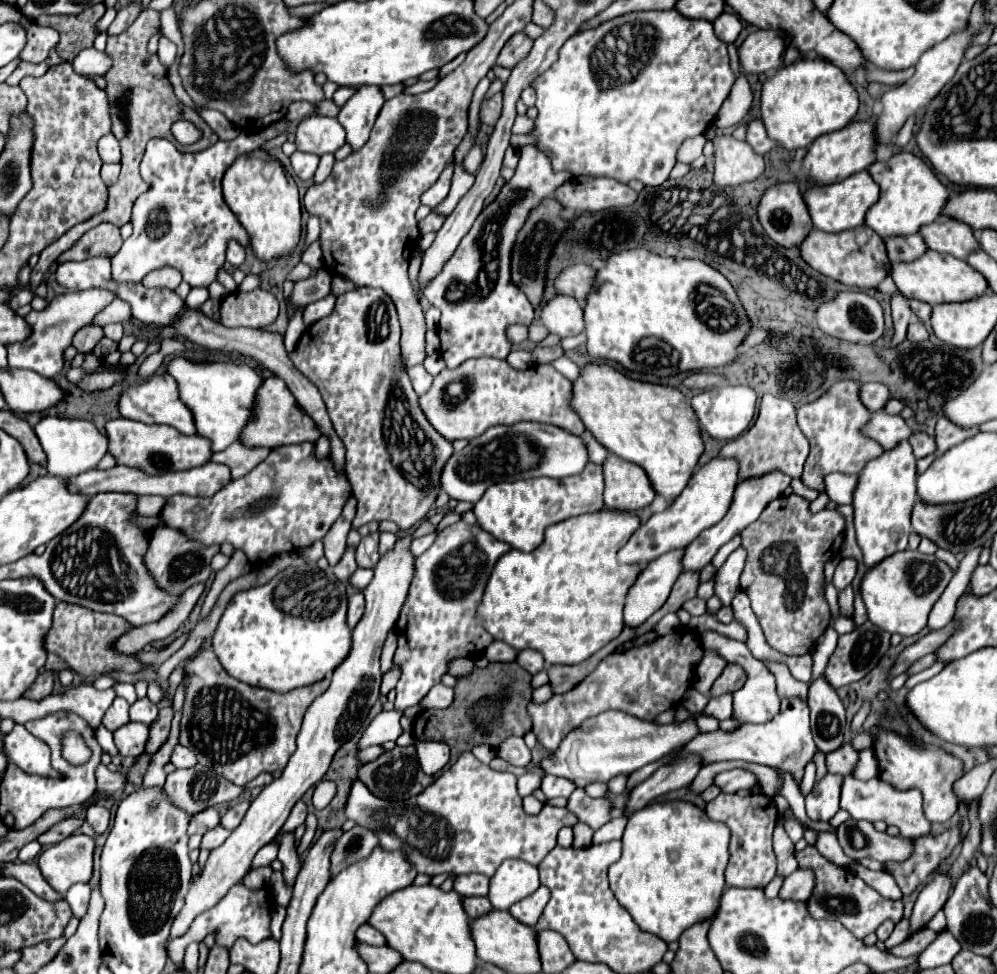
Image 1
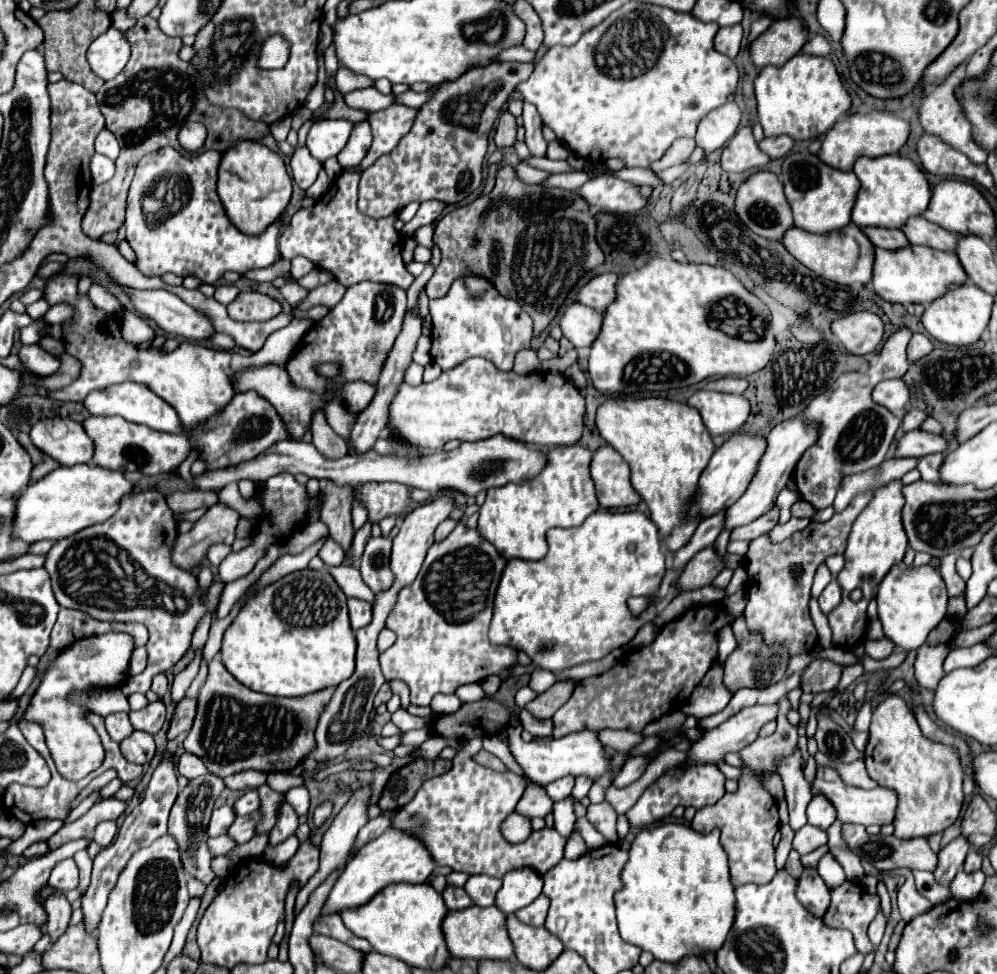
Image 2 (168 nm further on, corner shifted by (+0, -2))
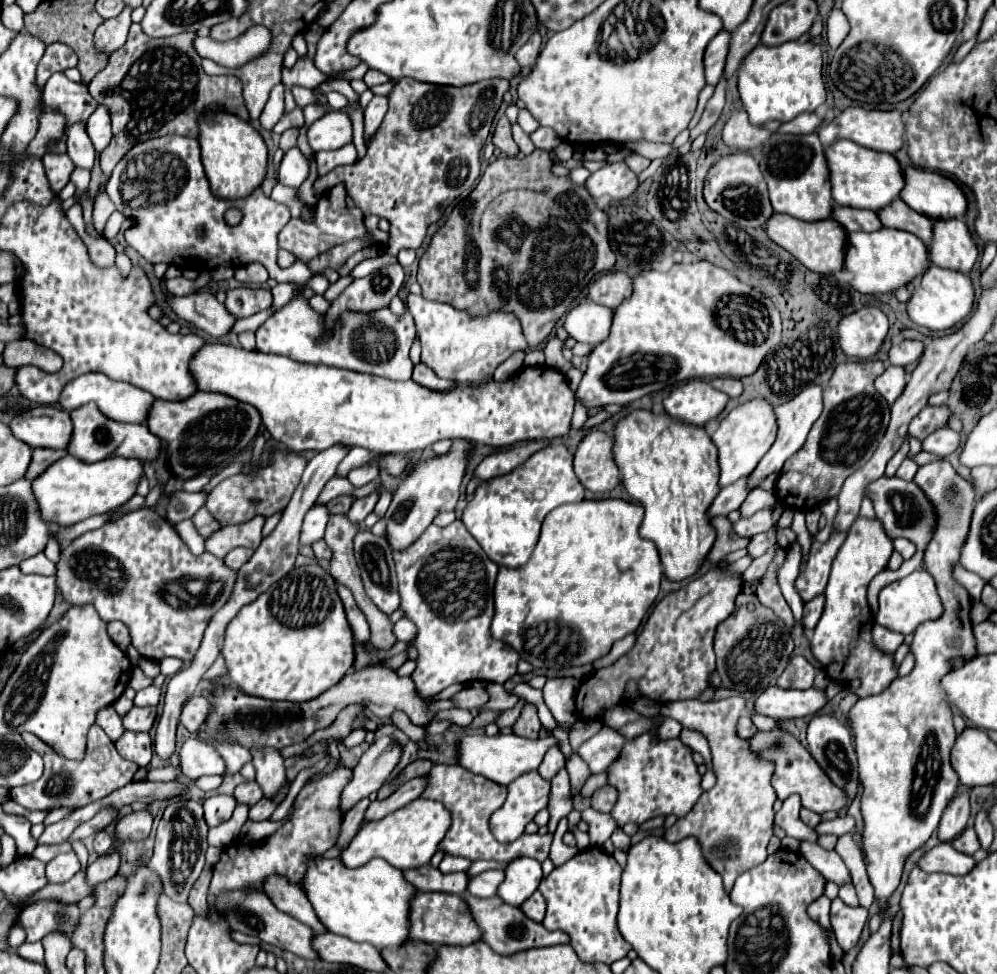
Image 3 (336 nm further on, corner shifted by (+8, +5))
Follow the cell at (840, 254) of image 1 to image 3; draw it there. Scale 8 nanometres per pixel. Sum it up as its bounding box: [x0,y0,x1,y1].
[766,213,846,273]

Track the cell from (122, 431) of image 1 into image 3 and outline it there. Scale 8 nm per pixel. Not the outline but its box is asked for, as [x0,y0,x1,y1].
[68,403,162,463]

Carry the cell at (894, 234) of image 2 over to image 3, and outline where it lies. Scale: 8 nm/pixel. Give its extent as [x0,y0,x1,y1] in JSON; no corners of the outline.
[832,205,882,233]

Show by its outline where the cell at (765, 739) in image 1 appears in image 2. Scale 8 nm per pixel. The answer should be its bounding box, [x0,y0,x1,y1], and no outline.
[778,750,812,832]

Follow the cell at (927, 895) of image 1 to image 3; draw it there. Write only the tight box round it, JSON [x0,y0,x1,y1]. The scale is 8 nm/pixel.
[938,793,970,843]

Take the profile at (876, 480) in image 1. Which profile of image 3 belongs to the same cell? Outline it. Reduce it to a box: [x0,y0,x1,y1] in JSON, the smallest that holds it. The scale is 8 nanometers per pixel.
[812,517,896,697]

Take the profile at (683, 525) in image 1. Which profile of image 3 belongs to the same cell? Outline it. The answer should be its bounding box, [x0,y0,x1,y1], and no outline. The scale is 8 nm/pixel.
[712,401,776,489]

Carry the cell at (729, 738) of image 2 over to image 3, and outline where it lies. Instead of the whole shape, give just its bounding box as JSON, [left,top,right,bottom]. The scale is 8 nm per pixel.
[754,685,824,719]

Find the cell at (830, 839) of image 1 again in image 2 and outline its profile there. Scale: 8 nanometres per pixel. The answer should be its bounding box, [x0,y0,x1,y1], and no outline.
[818,854,846,890]

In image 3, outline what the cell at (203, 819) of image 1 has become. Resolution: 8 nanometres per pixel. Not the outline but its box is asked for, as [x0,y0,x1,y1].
[204,795,236,827]

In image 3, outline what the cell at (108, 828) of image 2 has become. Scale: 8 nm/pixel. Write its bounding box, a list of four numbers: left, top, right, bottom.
[94,829,112,855]

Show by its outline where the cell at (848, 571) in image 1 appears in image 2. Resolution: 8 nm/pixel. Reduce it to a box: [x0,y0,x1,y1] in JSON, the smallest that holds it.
[818,580,842,614]

